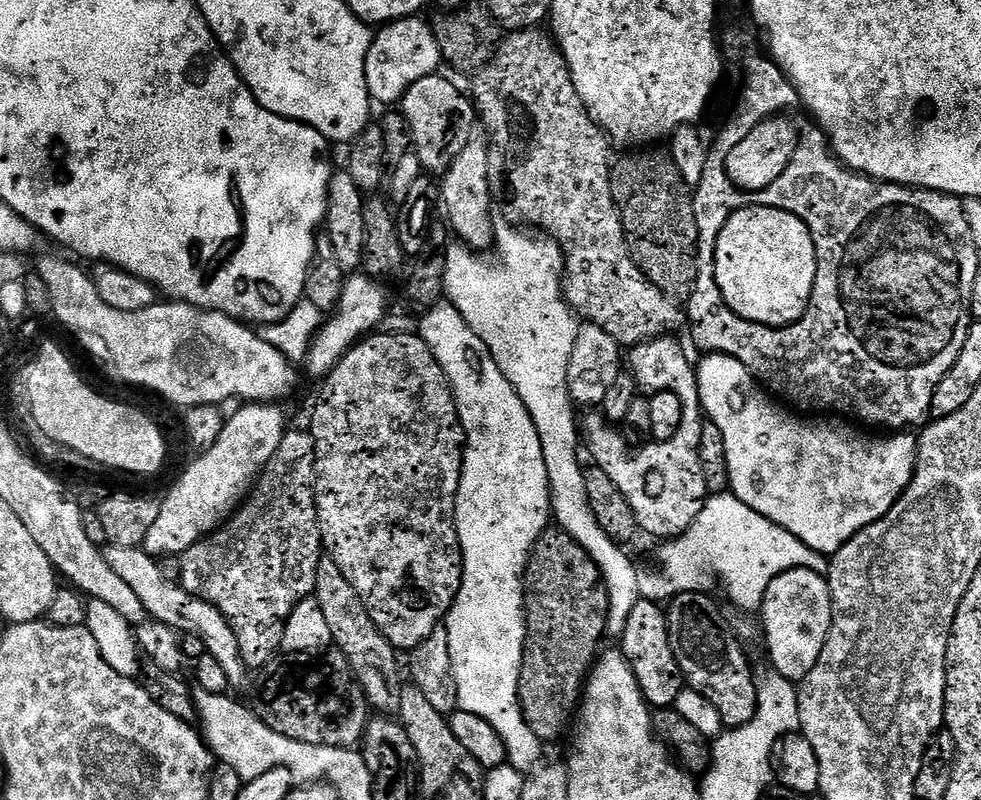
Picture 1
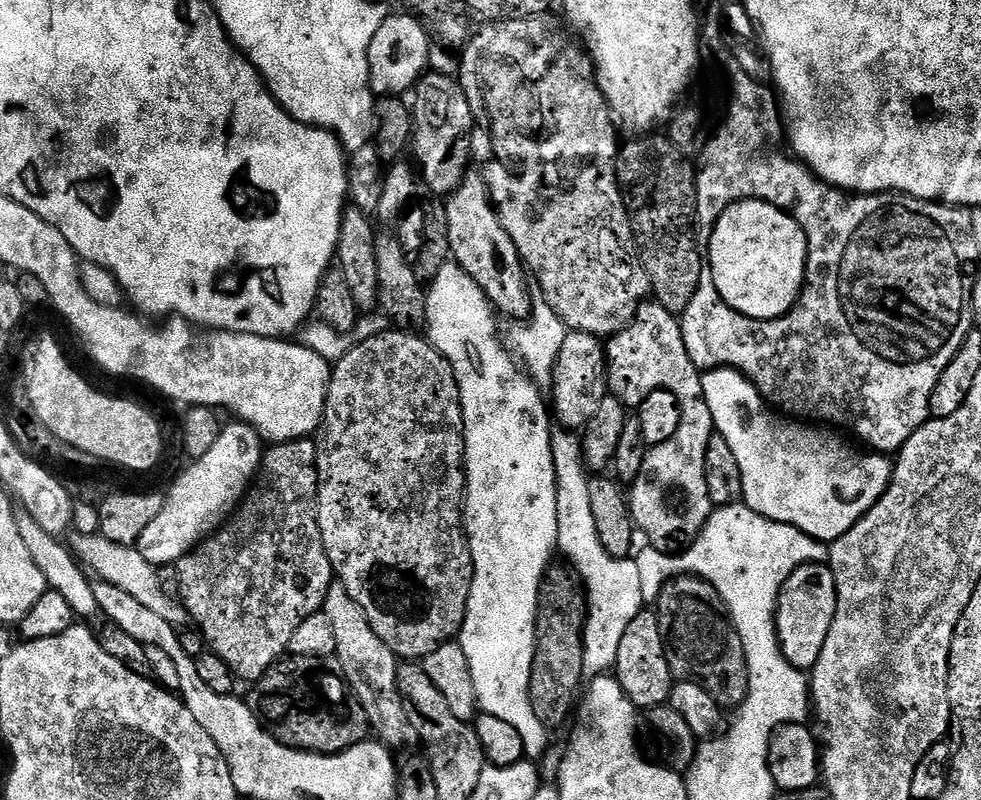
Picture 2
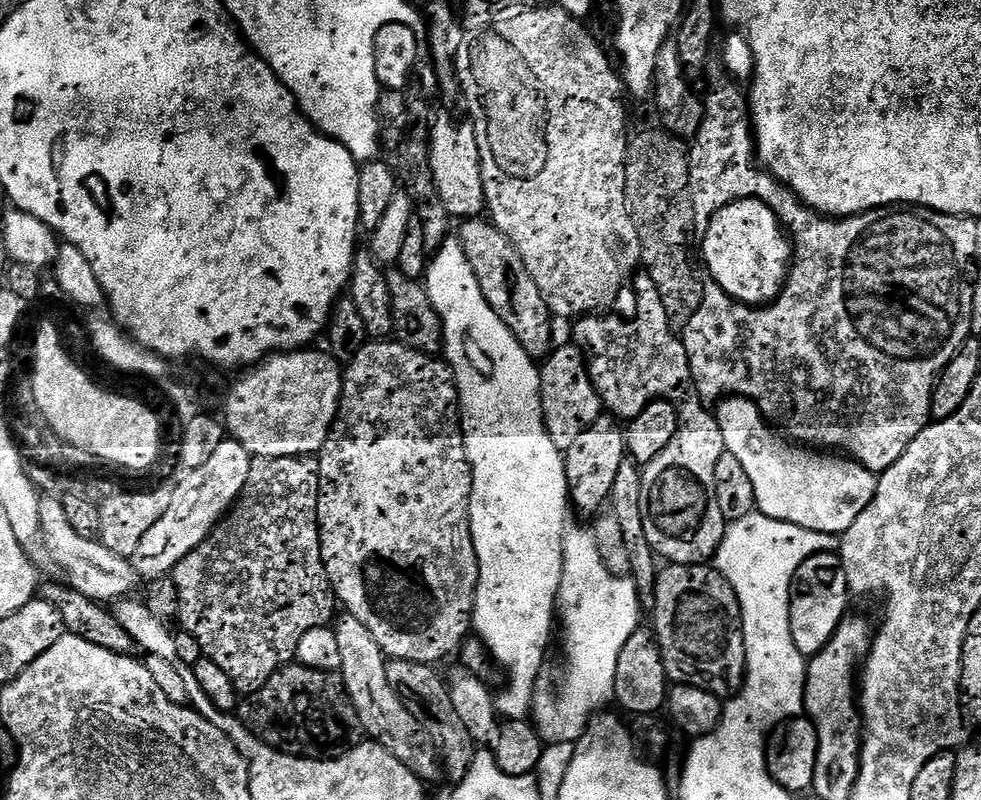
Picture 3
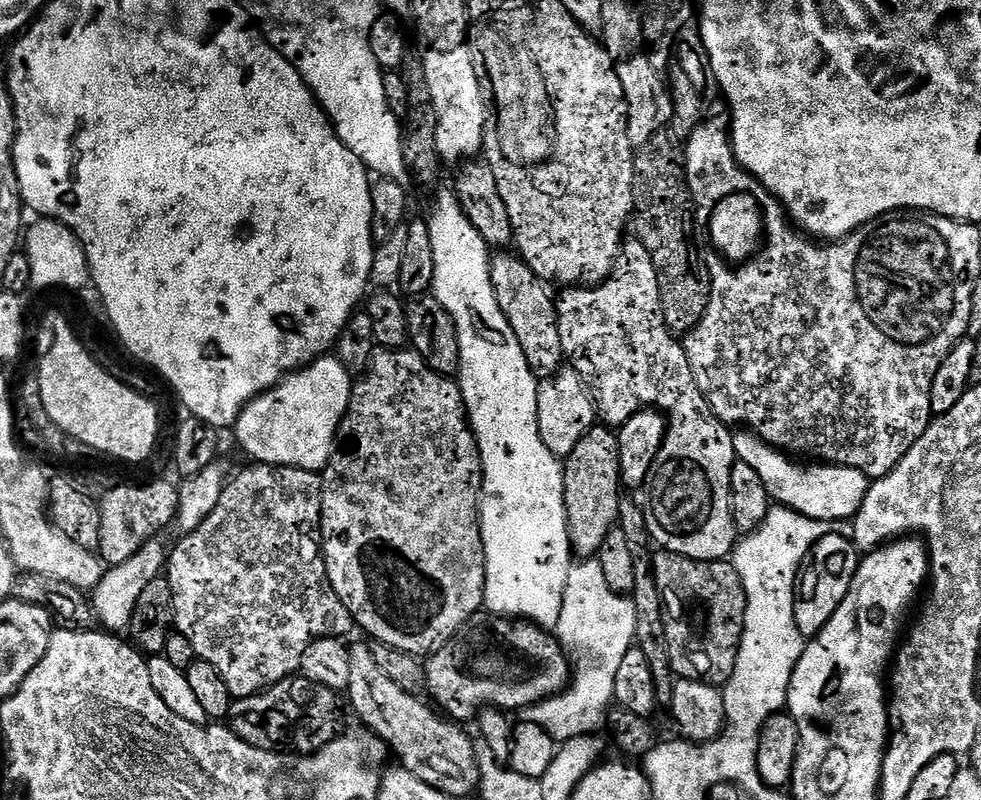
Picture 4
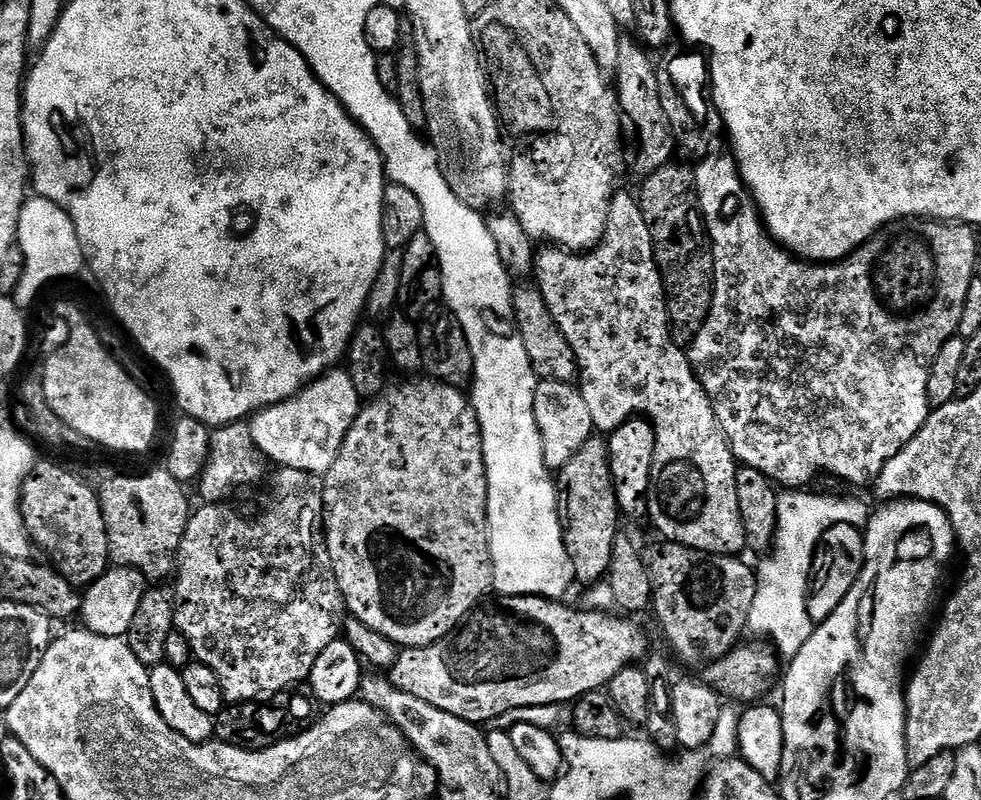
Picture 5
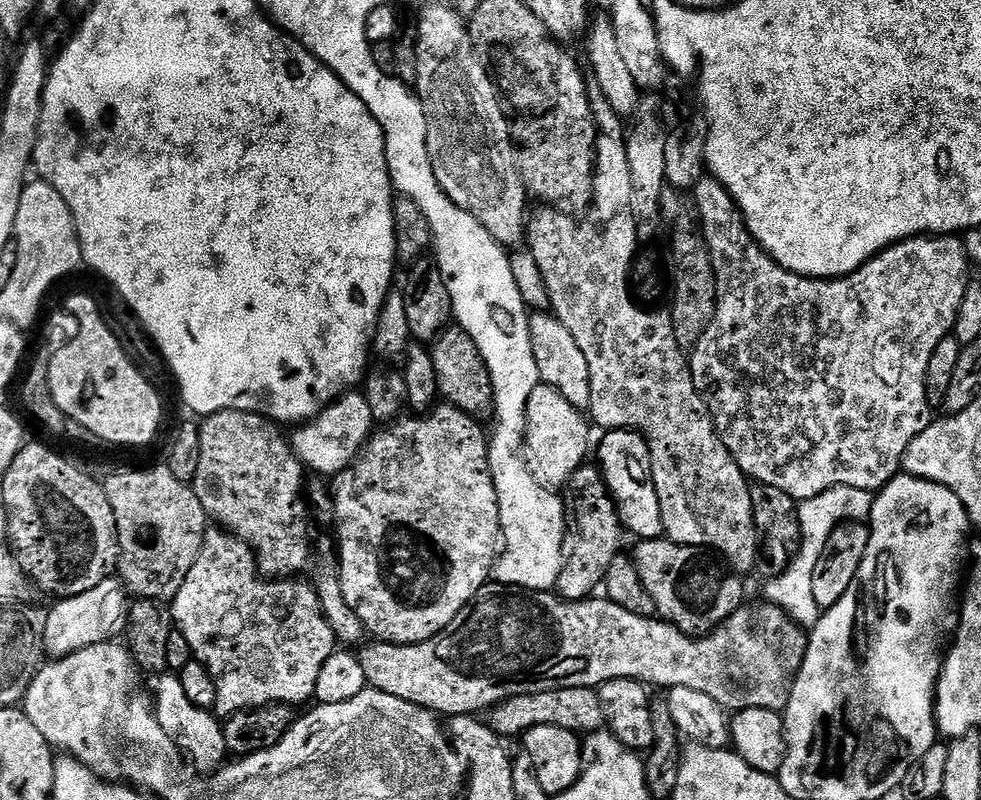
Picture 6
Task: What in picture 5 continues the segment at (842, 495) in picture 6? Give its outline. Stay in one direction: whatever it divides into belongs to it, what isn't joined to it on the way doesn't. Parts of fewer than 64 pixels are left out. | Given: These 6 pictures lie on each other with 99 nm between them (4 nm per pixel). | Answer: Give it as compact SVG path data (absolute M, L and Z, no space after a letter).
M784 490L778 495L776 543L755 569L756 593L748 615L747 631L757 632L781 657L791 658L812 637L814 623L807 612L812 559L820 540L835 524L867 525L870 508L848 496L819 496L812 490Z

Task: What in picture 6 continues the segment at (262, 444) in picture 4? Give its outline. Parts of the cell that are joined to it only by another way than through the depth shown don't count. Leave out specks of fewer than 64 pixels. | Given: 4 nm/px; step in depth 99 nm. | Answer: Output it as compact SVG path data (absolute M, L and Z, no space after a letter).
M356 390L345 392L339 400L334 400L329 408L324 409L314 420L309 420L307 424L297 427L296 433L291 433L290 443L292 449L296 452L296 457L300 459L300 463L305 469L321 472L327 478L335 478L342 470L346 470L352 461L360 454L361 448L368 443L369 436L374 431L374 421L370 414L370 402L366 402L366 398Z

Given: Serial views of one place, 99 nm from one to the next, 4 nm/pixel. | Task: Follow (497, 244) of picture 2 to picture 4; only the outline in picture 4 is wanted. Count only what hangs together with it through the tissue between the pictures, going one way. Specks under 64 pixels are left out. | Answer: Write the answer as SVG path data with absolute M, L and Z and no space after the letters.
M508 254L491 257L490 278L494 286L494 298L498 298L498 306L502 306L502 314L506 314L506 322L510 322L514 338L518 338L518 346L522 346L522 354L526 354L530 370L537 381L542 381L547 376L555 376L566 364L562 334L558 334L556 302L553 293L548 293L549 285L536 276L534 270L530 270L530 266L519 255L504 255Z

